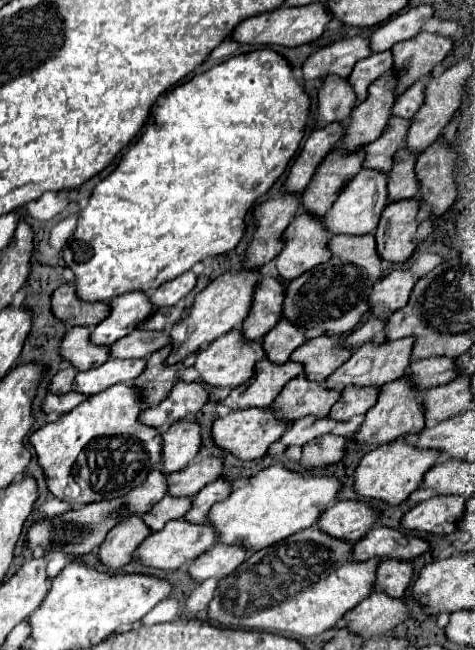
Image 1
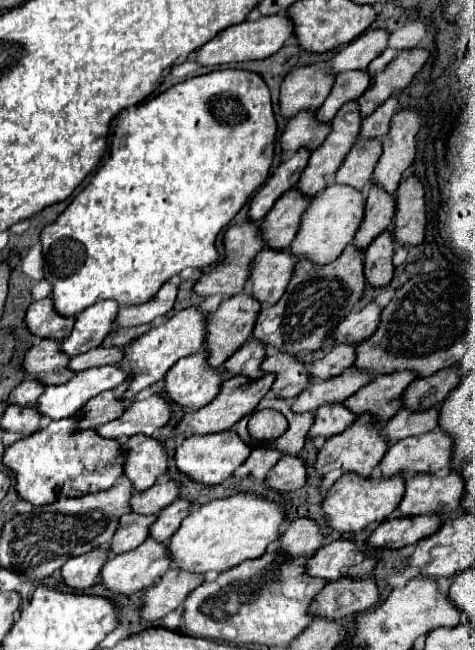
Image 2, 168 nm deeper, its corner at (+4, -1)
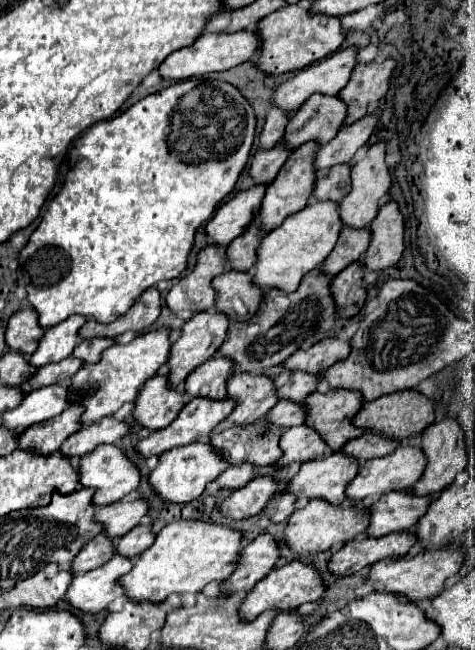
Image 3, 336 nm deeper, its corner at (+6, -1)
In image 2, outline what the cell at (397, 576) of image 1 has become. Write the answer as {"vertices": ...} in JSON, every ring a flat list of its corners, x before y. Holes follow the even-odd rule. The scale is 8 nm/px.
{"vertices":[[343,577,339,581,329,583,319,593,315,605,311,605,311,611,327,619,355,617,359,613,369,611,373,605,379,603,379,599,381,599,381,589,373,577,365,579]]}

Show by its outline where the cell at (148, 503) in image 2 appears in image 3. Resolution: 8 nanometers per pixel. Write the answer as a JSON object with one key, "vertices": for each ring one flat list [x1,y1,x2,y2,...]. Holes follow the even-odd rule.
{"vertices":[[123,499,113,505,99,507,97,513,93,515,93,521,103,525,103,533,109,539,117,539,135,525,139,525,139,521,145,515,147,515,147,503,143,499,133,499,133,501]]}

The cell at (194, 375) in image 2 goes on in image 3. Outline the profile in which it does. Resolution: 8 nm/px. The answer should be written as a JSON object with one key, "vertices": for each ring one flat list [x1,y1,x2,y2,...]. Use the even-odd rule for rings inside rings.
{"vertices":[[157,373,141,385,133,407,133,421,149,431,165,429,173,423,183,405,185,397,181,397,181,391,165,389,165,377]]}

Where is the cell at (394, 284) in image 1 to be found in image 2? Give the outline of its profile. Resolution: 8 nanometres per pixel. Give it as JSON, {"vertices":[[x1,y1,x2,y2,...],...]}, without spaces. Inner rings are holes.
{"vertices":[[369,301,363,309,353,315,347,315,335,329,337,343,359,343,371,337,381,321,383,307,377,301]]}

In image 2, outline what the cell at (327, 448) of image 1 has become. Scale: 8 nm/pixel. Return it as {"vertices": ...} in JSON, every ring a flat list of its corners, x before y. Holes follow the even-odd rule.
{"vertices":[[283,455,267,473,267,485,277,491,301,489,307,481,307,463,297,455]]}

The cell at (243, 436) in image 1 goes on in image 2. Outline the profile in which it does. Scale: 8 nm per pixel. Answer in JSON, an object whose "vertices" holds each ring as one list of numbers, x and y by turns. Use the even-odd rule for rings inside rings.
{"vertices":[[235,429,209,433,209,435,191,435,187,437,175,451,177,469,183,471,187,477,201,481,205,485,223,483,233,475,233,471,245,463,245,459,251,455,251,447,235,433]]}

